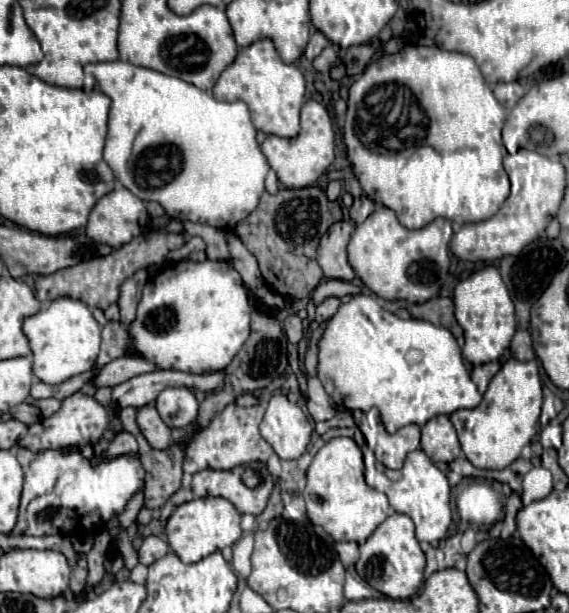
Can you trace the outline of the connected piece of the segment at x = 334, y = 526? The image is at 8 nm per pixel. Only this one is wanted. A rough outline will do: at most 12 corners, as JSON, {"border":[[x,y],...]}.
{"border":[[365,438],[325,441],[301,497],[335,541],[365,543],[397,511],[365,481]]}

